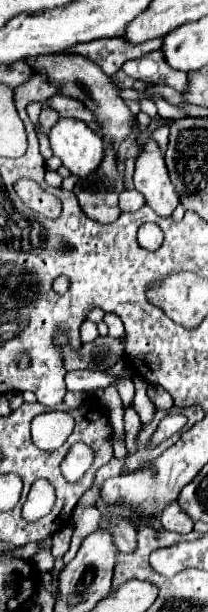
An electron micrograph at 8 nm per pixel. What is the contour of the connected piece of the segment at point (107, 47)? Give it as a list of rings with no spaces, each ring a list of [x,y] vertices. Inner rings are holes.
[[[97,39],[89,43],[79,43],[77,47],[69,47],[69,51],[63,51],[67,55],[83,55],[89,61],[97,63],[105,75],[115,75],[125,61],[141,59],[143,55],[157,51],[161,47],[161,39],[153,39],[141,45],[129,45],[123,39]]]

